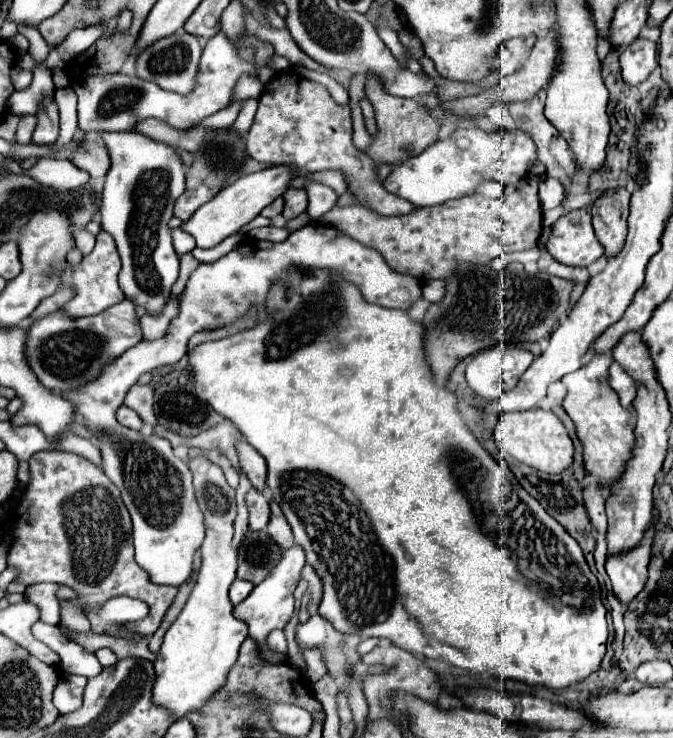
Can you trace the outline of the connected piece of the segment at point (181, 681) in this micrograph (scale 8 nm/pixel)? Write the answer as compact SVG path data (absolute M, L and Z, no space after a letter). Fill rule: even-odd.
M207 457L191 459L189 469L193 471L197 501L207 521L207 537L201 547L203 563L187 605L165 633L161 653L155 659L157 679L153 685L153 703L169 709L175 719L199 711L225 685L227 675L239 657L239 647L247 637L247 625L233 617L233 603L227 595L237 571L237 553L231 549L233 521L237 515L235 489L225 481L221 467Z

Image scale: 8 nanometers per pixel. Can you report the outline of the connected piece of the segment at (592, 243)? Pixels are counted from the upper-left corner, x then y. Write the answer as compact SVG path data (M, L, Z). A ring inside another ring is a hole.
M577 209L559 217L551 227L547 251L563 265L587 267L597 261L603 255L603 247L593 233L589 211Z

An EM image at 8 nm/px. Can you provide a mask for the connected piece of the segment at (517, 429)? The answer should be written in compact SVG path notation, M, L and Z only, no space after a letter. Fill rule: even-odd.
M527 409L517 413L503 413L495 427L495 439L503 451L507 451L517 461L547 473L561 473L573 461L573 443L563 427L561 419L553 411Z

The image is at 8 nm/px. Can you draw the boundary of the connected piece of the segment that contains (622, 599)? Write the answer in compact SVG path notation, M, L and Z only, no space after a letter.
M653 523L647 537L643 537L643 545L639 545L639 549L623 553L623 557L607 557L605 569L611 579L611 589L619 599L619 603L623 605L629 605L645 587L647 565L651 555L651 537L653 537Z

